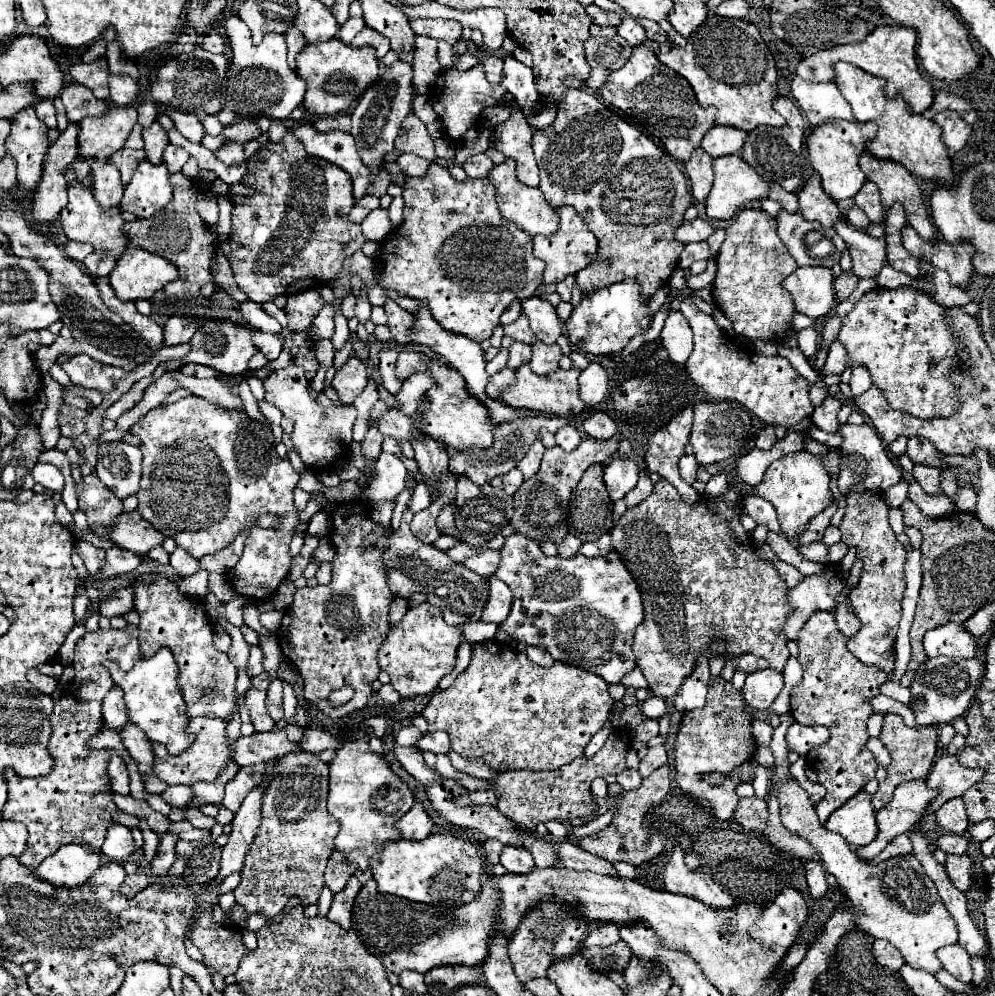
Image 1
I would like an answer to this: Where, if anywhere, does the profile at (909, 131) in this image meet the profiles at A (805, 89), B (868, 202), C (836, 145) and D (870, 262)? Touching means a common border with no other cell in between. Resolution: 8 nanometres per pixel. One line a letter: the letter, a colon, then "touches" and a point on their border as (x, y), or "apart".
A: touches (844, 98)
B: apart
C: touches (876, 129)
D: apart

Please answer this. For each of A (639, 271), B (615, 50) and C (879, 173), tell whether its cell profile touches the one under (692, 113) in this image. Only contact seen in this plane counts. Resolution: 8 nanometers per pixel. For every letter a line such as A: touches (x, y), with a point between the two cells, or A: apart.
A: touches (644, 134)
B: touches (615, 70)
C: apart

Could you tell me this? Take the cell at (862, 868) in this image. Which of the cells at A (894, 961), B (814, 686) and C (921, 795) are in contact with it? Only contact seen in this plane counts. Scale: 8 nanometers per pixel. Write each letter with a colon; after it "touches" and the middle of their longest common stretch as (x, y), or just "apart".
A: touches (893, 946)
B: touches (817, 816)
C: touches (860, 858)

